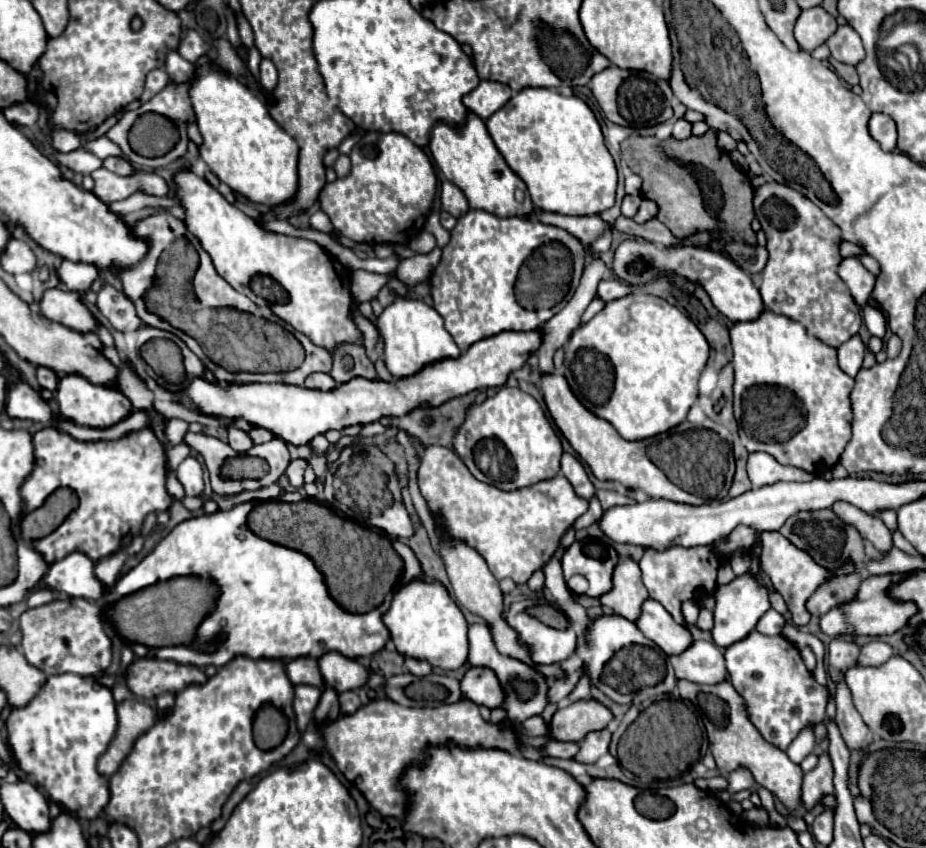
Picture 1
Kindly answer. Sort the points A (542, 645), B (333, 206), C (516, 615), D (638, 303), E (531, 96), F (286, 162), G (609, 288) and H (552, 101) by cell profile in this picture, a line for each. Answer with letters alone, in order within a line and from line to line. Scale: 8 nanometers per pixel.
A C
B
D
E H
F
G

